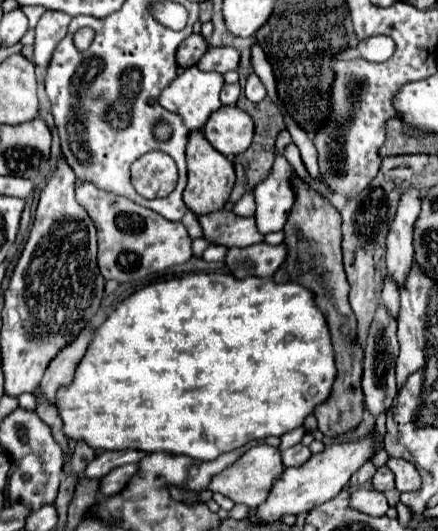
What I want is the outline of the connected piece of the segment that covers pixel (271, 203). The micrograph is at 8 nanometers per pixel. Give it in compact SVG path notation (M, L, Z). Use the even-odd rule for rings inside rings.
M275 155L273 163L273 175L265 179L259 187L255 187L255 223L261 235L281 231L285 225L285 219L289 215L289 207L293 205L293 187L291 187L291 175L293 167L283 155Z

